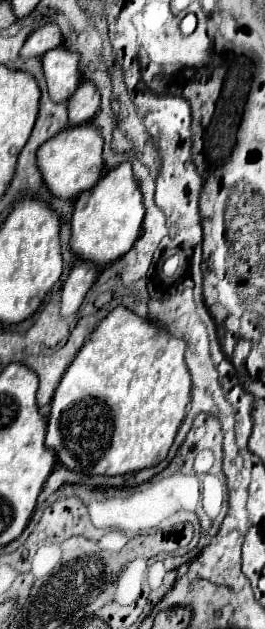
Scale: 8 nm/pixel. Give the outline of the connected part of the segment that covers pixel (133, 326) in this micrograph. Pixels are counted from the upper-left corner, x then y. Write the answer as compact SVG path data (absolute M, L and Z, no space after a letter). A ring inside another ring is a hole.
M122 305L108 313L82 345L54 393L46 445L56 451L58 461L72 471L90 475L124 475L164 461L190 401L192 383L184 363L184 349L182 339L172 337L164 327L138 317Z

